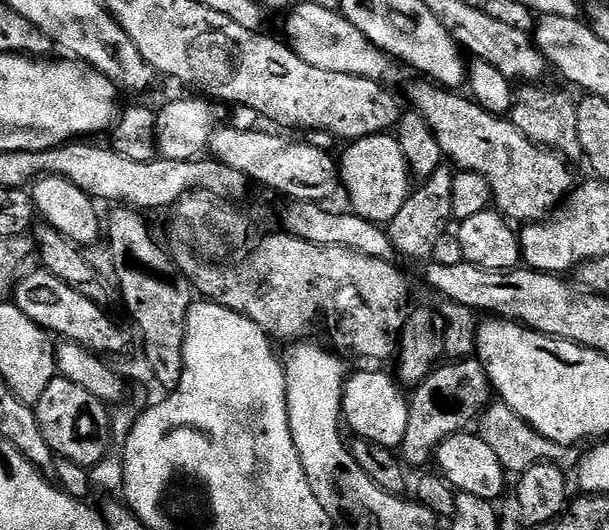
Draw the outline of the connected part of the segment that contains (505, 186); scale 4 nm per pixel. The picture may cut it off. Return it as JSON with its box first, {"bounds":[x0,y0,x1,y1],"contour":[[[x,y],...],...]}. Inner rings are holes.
{"bounds":[406,81,576,225],"contour":[[[433,81],[421,82],[406,91],[409,106],[420,113],[436,141],[440,141],[443,156],[458,171],[478,173],[488,181],[493,206],[501,215],[518,225],[537,223],[570,194],[576,178],[561,154],[528,141],[509,118],[488,113],[473,98]]]}

